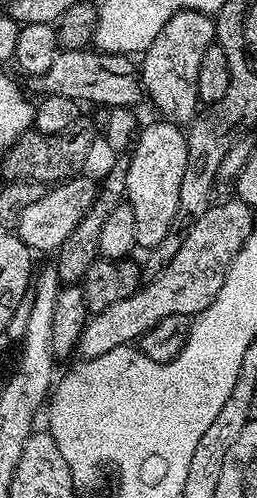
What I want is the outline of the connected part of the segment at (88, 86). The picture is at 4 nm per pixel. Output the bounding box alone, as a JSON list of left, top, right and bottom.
[29,49,144,109]

